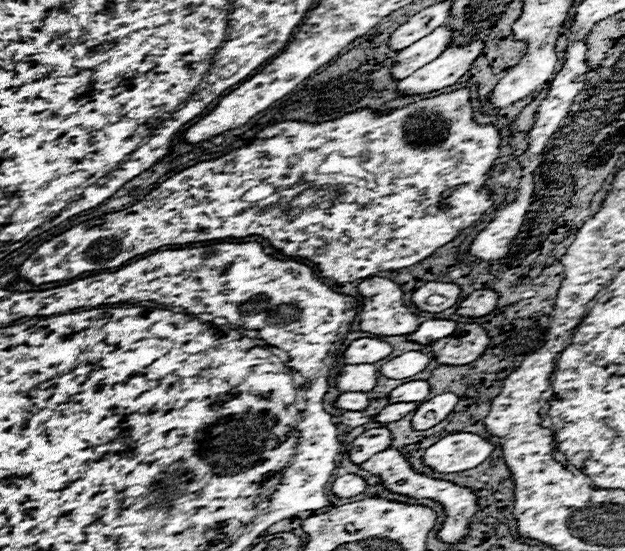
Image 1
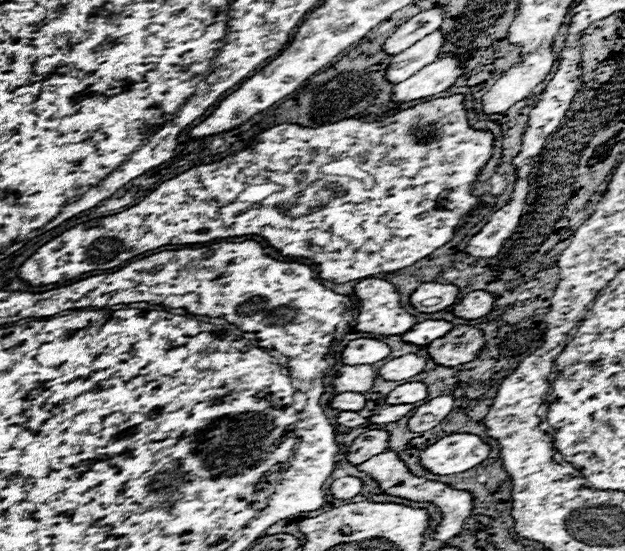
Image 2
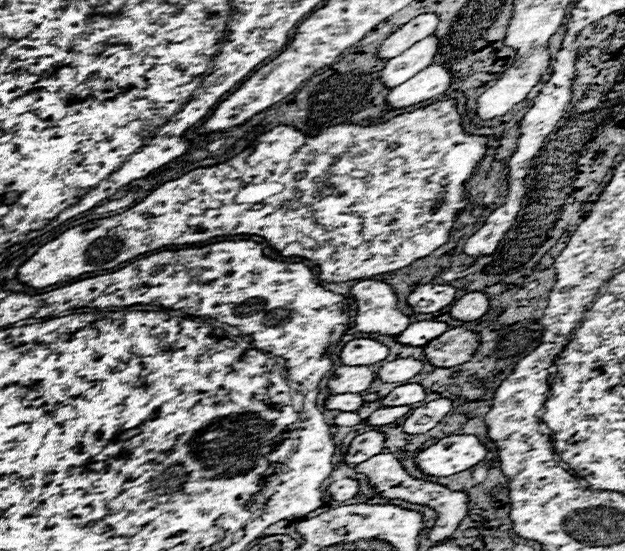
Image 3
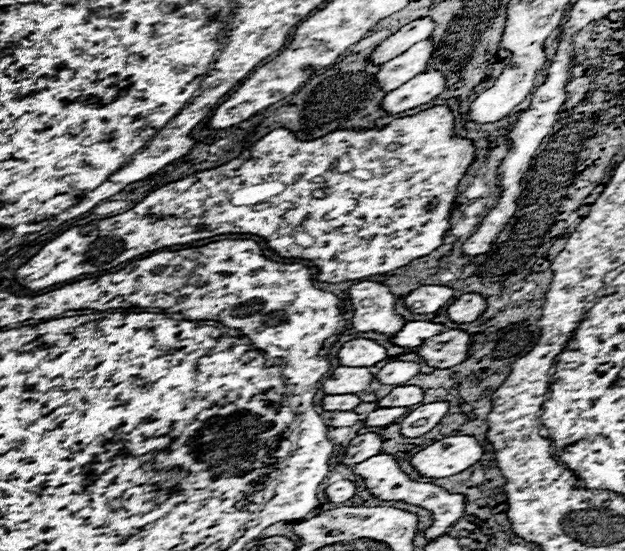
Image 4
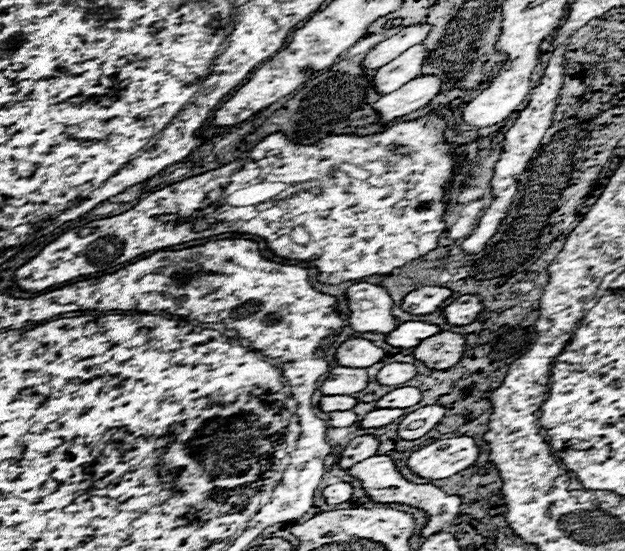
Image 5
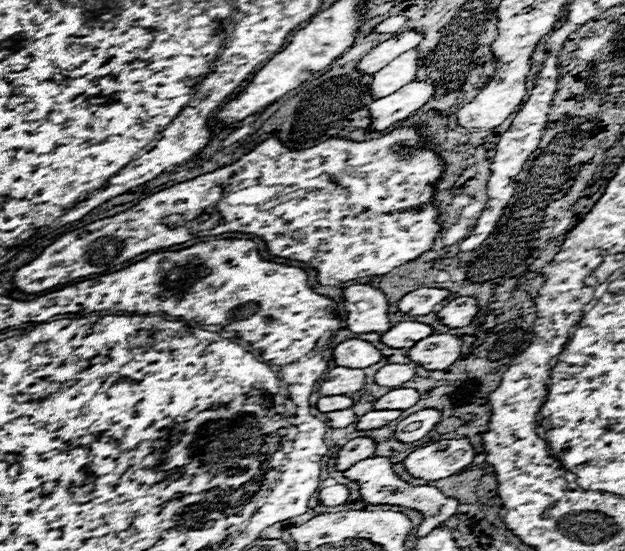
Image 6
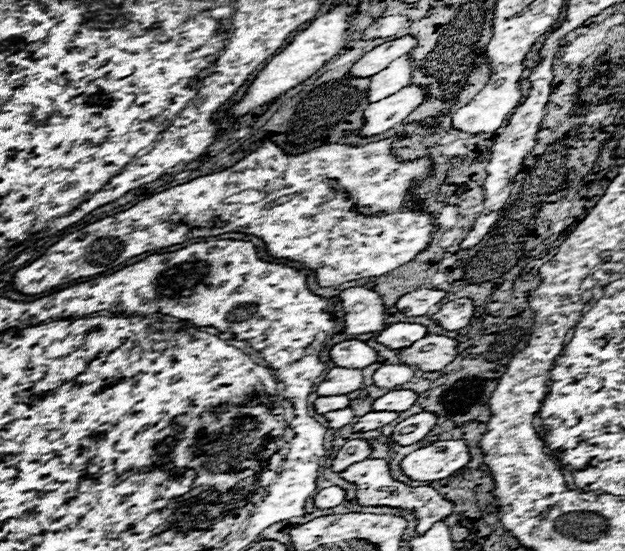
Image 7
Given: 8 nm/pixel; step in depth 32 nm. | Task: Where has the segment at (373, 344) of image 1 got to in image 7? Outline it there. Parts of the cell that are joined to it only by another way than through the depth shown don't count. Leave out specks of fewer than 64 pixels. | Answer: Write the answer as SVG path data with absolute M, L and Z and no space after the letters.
M346 340L332 346L330 358L336 366L342 368L366 368L378 362L378 352L362 340Z

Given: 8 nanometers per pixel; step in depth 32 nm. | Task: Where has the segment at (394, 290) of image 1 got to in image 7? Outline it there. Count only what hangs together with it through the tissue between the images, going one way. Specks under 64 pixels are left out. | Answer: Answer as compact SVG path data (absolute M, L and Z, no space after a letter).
M354 286L340 294L346 320L344 330L348 334L368 334L382 332L388 324L384 322L386 306L382 296L366 286Z

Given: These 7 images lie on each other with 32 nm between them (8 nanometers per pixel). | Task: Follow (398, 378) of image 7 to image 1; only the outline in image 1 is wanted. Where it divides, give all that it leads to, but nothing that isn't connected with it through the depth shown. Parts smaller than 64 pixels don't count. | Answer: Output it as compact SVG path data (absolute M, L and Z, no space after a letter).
M410 350L410 352L404 352L404 354L392 358L390 362L386 362L380 368L380 374L386 378L410 378L410 376L422 372L430 364L430 360L432 360L430 354L424 354L420 350Z

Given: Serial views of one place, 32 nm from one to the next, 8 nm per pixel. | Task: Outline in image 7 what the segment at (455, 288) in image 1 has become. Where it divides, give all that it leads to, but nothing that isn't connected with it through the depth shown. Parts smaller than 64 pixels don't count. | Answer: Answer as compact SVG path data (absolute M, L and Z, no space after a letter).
M418 288L406 296L402 296L396 302L396 308L404 312L406 316L424 316L430 314L430 308L436 306L448 292L444 290L430 290L430 288Z

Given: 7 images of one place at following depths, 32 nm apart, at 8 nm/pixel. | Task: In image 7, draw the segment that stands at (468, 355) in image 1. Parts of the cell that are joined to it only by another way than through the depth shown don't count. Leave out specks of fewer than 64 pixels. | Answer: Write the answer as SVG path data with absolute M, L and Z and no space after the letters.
M428 334L400 352L404 364L420 368L424 372L438 372L444 366L448 366L456 356L458 356L458 342L454 338L438 334Z

